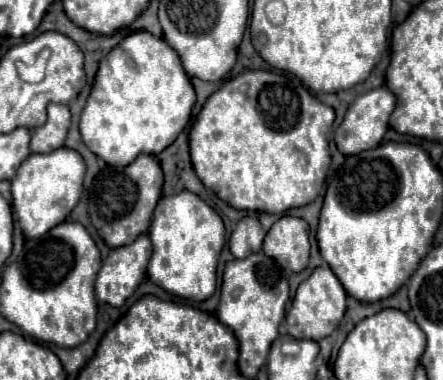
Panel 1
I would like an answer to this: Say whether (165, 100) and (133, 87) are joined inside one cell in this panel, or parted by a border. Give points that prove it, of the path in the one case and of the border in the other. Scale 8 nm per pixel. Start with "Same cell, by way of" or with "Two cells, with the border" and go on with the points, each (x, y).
Same cell, by way of (160, 92)

